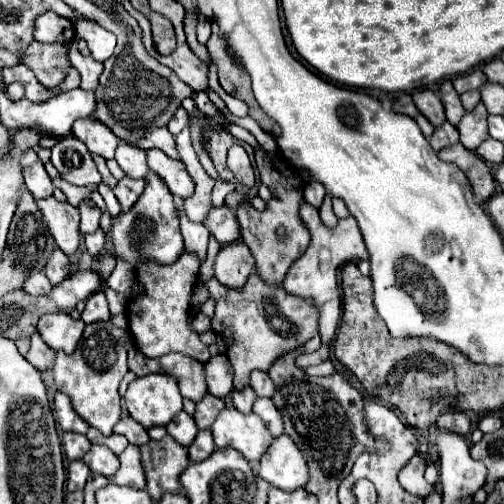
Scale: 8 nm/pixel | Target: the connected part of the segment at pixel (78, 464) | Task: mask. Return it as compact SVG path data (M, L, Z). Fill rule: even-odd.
M81 460L69 462L69 466L67 466L67 490L69 492L73 492L77 488L85 488L87 478L89 478L89 468L85 462L81 462Z

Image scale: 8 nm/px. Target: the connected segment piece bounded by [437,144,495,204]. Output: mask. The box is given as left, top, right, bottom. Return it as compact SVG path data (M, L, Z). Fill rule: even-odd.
M453 144L453 146L447 146L447 148L439 150L437 156L441 160L457 164L465 172L465 176L471 182L471 188L473 188L473 194L475 194L477 202L483 204L493 196L495 180L491 176L491 170L489 170L487 162L481 160L473 150L465 150L463 144Z

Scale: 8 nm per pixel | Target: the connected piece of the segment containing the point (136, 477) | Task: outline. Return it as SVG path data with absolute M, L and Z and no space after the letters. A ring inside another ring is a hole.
M127 446L121 454L119 454L119 470L111 476L115 484L119 486L131 486L131 488L145 488L145 474L143 474L143 466L139 460L139 448L137 446Z

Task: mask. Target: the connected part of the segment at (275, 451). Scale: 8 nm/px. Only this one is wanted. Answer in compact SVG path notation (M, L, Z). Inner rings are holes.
M277 436L261 458L259 476L281 490L295 490L305 486L309 470L299 448L289 436Z

